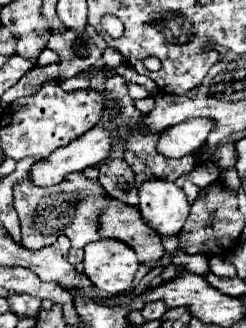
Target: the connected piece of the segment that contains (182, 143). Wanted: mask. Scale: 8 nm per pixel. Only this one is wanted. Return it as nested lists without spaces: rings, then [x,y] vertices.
[[[210,118],[186,120],[160,134],[158,152],[166,158],[182,158],[186,154],[192,154],[206,142],[212,130],[214,130],[214,122]]]

